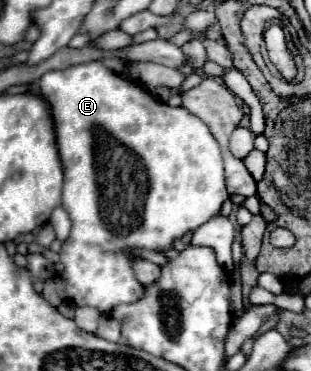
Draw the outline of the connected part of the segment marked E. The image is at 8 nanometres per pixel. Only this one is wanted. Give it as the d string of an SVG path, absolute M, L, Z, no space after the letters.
M96 61L46 71L38 85L54 121L56 143L64 165L62 205L72 219L70 237L60 249L60 261L64 263L60 277L66 281L72 305L90 305L100 313L110 313L114 305L138 301L144 291L132 273L132 253L124 249L170 249L176 237L198 229L220 213L222 203L230 197L224 185L220 145L208 125L186 107L170 107L158 101L144 87L122 79Z

